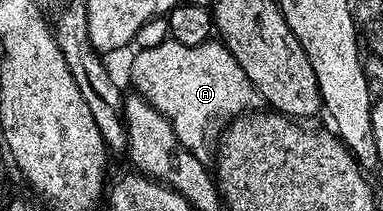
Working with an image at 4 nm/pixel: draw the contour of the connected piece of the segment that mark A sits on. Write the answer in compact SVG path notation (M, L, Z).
M165 39L157 46L151 46L143 49L138 49L131 62L131 68L129 70L131 74L131 84L138 95L144 96L149 102L149 106L153 106L157 109L162 116L173 126L173 134L177 134L177 142L181 142L181 146L185 146L191 153L195 155L199 160L207 162L212 159L213 156L213 136L211 140L211 132L218 133L220 129L224 127L228 122L235 119L236 116L242 116L252 110L258 109L261 104L261 97L257 89L254 88L253 82L249 80L245 70L241 69L241 64L237 62L232 56L232 52L222 45L220 41L210 40L205 43L198 43L197 46L182 45L181 42L177 42L173 39Z

